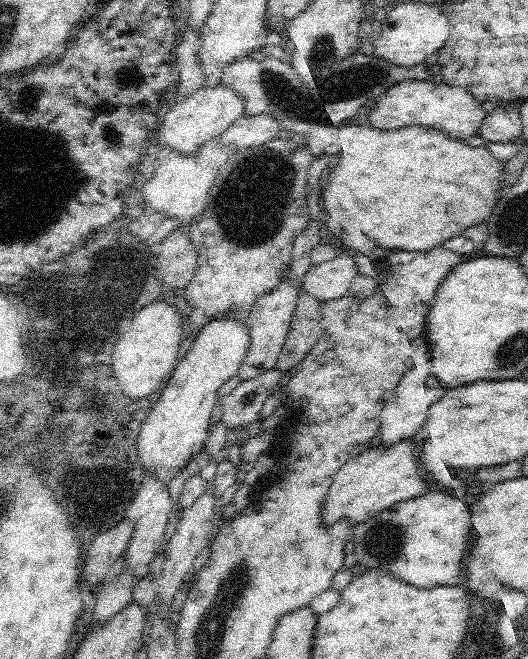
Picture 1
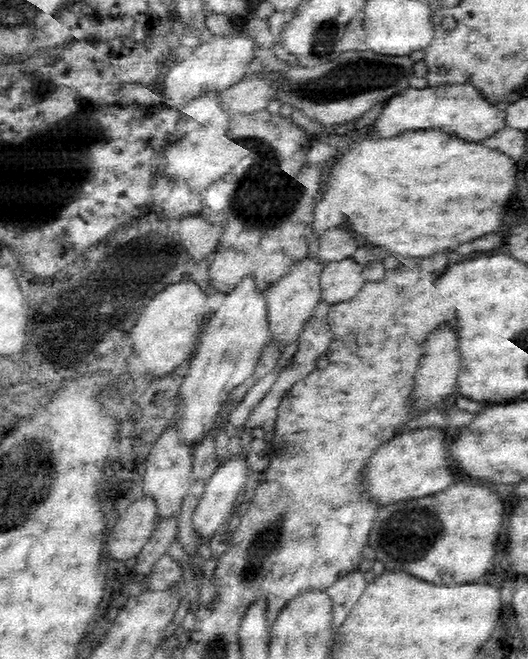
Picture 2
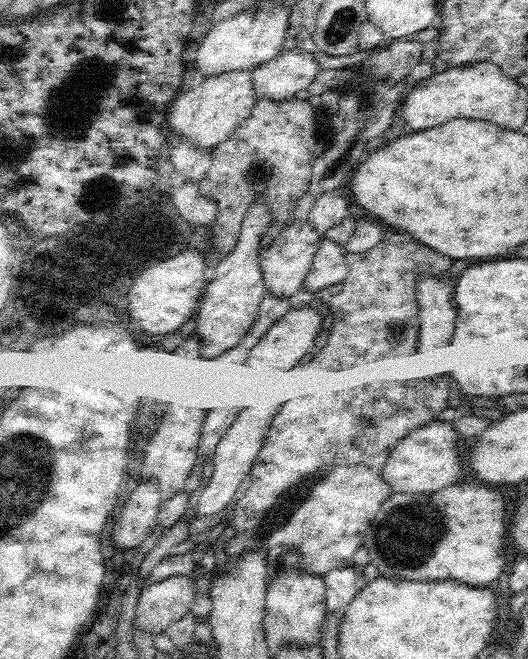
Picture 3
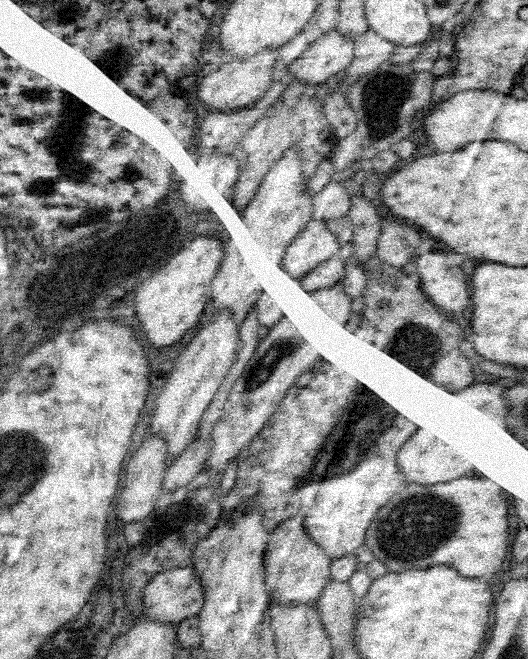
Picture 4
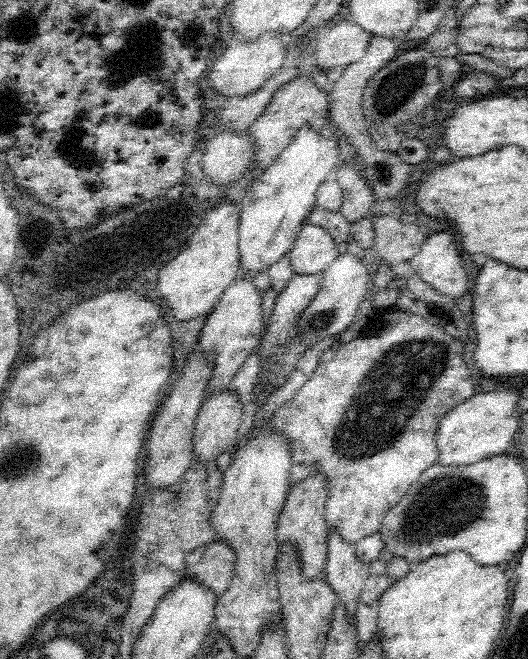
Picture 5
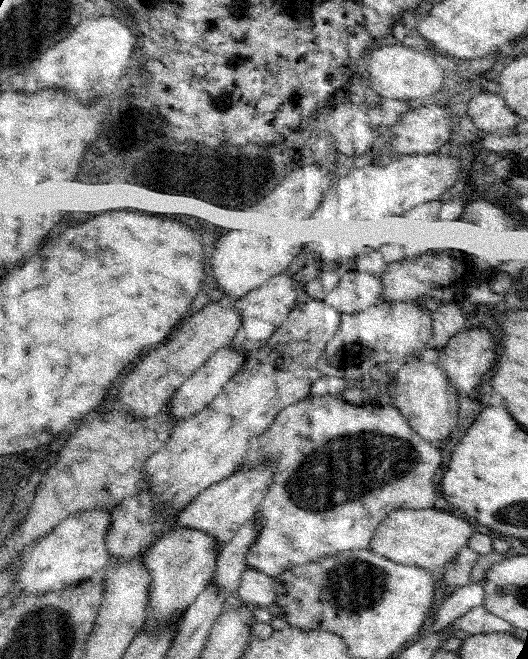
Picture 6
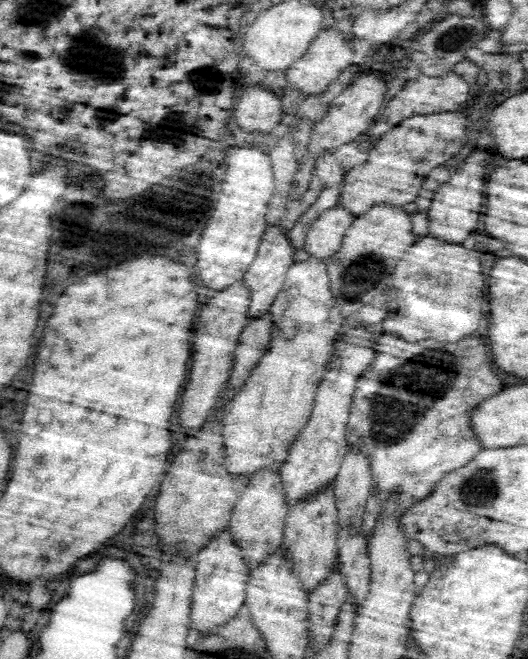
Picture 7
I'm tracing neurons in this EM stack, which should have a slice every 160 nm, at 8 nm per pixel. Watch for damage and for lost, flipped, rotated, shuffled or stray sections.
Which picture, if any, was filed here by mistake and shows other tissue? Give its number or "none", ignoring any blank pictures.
none

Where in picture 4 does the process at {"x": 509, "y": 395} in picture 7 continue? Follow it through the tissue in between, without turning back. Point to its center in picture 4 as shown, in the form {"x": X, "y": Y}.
{"x": 445, "y": 451}

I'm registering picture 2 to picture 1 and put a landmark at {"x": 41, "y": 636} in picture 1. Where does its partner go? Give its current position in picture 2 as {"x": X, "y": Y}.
{"x": 50, "y": 634}

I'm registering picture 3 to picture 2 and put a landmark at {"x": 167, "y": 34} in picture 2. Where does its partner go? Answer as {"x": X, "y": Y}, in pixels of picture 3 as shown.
{"x": 179, "y": 32}

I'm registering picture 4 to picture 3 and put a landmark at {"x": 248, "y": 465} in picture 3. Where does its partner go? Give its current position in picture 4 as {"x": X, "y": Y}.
{"x": 234, "y": 462}

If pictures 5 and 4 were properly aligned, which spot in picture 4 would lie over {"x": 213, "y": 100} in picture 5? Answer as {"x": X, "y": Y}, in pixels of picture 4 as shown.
{"x": 219, "y": 93}

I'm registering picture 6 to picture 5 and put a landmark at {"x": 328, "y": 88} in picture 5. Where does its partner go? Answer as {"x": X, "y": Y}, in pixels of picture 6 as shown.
{"x": 440, "y": 141}

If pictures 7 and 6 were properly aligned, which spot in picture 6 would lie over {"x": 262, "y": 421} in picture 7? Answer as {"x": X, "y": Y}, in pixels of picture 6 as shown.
{"x": 216, "y": 428}

